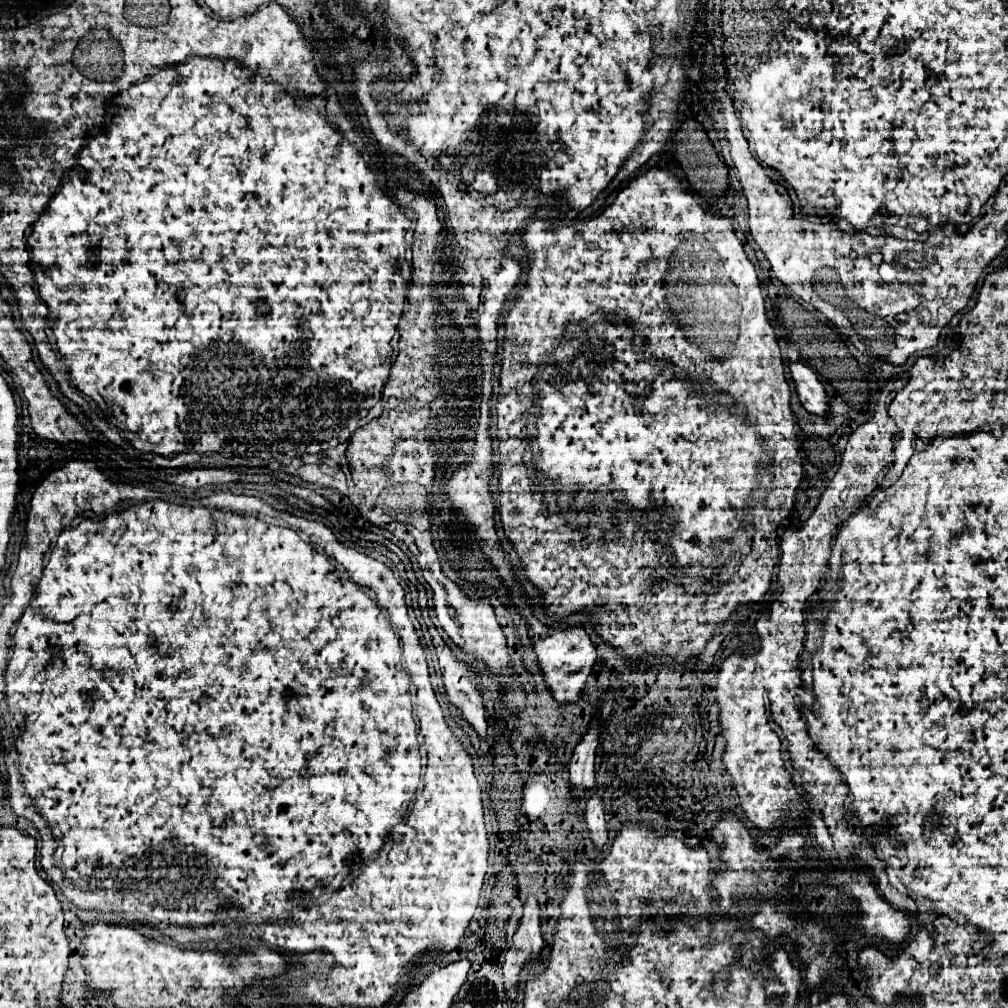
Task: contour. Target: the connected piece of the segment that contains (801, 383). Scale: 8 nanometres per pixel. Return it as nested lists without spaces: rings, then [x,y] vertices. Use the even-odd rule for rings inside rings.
[[[800,360],[790,362],[790,372],[792,372],[792,380],[796,384],[796,392],[798,392],[802,406],[812,414],[826,416],[828,400],[826,400],[826,392],[824,392],[822,382],[818,380],[818,376]]]

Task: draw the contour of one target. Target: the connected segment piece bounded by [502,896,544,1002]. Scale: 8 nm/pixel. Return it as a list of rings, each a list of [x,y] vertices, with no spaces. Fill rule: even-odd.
[[[528,896],[524,902],[524,914],[518,924],[518,930],[512,938],[512,946],[506,952],[506,960],[502,964],[504,980],[506,980],[506,994],[514,1002],[516,1000],[516,984],[518,984],[518,972],[530,956],[538,954],[544,946],[542,932],[540,932],[542,920],[540,920],[540,906],[534,896]]]

